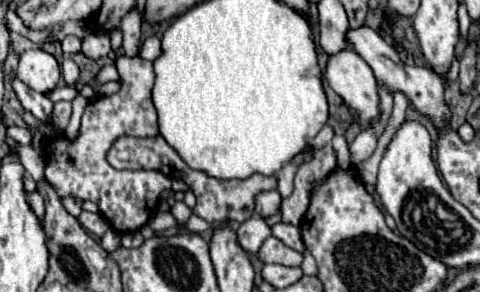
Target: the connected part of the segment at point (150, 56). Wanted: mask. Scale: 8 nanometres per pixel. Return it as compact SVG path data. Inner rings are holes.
M157 35L147 37L141 45L141 51L139 51L139 55L147 61L155 61L155 57L159 57L159 53L161 53L161 41Z

